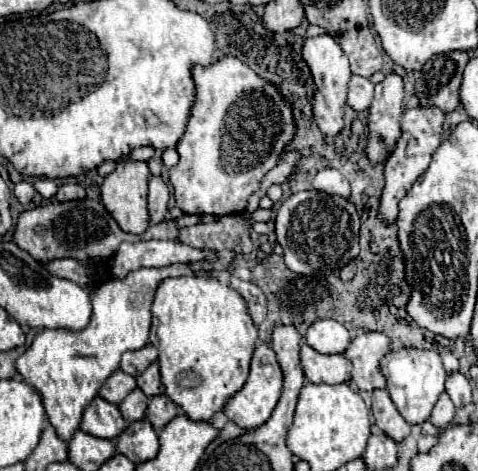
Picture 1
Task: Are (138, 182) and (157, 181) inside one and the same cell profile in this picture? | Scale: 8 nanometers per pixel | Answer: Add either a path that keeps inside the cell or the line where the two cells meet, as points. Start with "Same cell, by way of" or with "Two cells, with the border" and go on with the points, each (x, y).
Two cells, with the border (151, 176), (151, 178), (149, 179), (149, 194), (147, 197), (151, 225)

